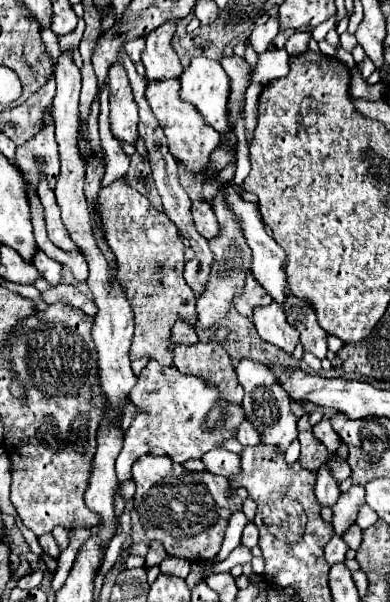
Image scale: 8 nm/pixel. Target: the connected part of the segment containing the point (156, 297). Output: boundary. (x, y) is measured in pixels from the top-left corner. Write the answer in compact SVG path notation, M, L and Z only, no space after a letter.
M125 176L101 190L101 208L107 226L107 242L119 262L117 280L133 308L135 338L129 356L131 360L151 358L161 364L173 364L175 342L171 340L171 330L175 322L183 320L195 328L197 320L195 298L183 278L187 264L183 238L167 214L157 212L147 196L127 184Z

